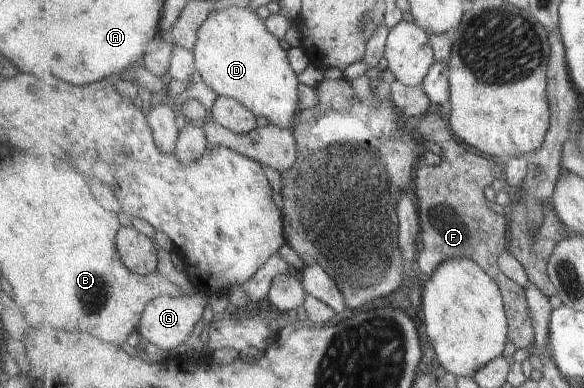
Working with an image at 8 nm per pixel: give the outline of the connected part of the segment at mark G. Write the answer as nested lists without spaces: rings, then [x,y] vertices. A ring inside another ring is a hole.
[[[201,292],[194,293],[189,297],[159,297],[153,300],[144,311],[138,332],[141,334],[143,342],[149,342],[169,353],[177,346],[188,343],[193,330],[203,318],[207,304],[209,304],[209,298]]]

